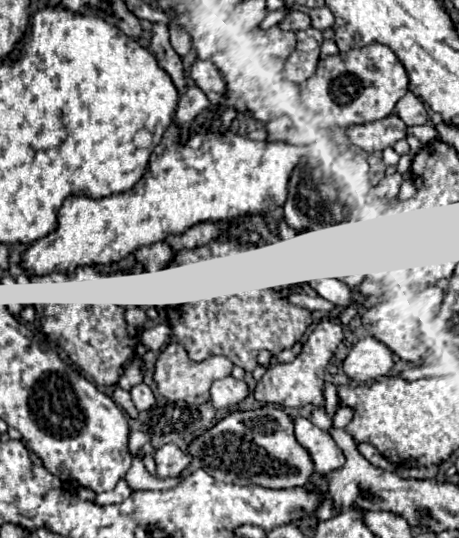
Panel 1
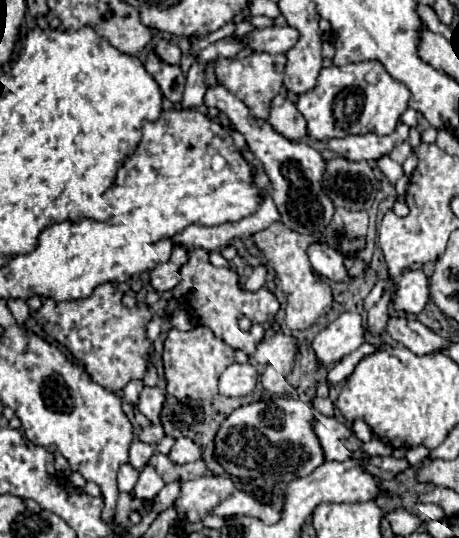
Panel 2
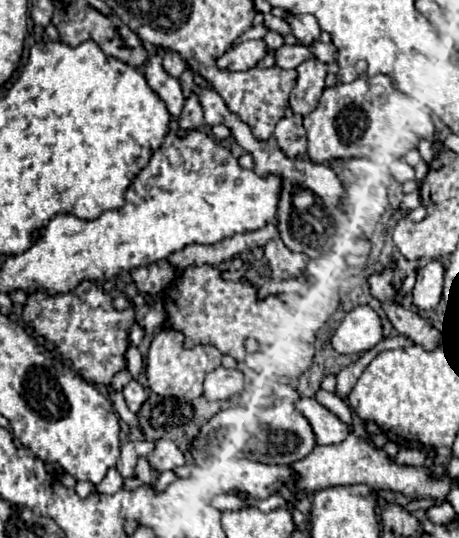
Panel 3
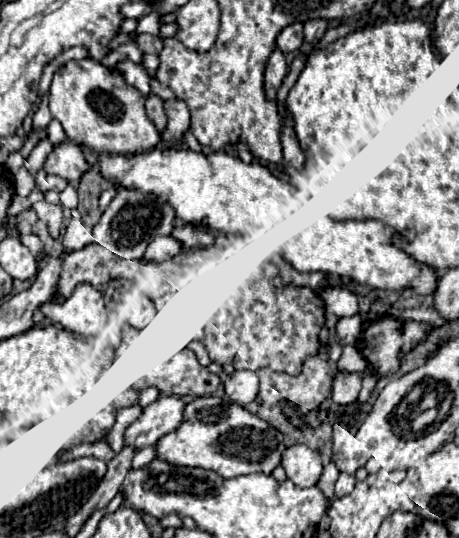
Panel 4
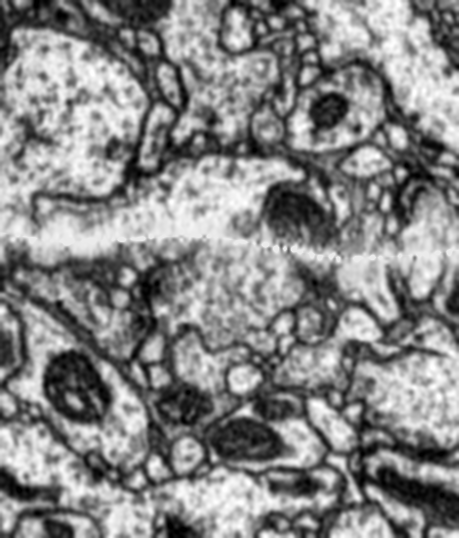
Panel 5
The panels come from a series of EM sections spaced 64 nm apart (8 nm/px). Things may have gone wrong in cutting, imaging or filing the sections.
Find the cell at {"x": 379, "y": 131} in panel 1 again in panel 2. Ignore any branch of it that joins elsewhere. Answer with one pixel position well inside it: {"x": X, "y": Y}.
{"x": 368, "y": 147}

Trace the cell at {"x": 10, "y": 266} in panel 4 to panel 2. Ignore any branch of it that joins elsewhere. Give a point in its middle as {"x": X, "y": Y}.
{"x": 413, "y": 292}

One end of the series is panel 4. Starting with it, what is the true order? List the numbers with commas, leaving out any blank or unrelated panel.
4, 5, 1, 3, 2

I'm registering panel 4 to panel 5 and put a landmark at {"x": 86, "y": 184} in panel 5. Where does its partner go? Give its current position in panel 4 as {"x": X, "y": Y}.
{"x": 358, "y": 208}

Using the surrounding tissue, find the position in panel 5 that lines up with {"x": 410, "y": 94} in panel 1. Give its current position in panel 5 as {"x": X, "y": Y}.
{"x": 390, "y": 113}

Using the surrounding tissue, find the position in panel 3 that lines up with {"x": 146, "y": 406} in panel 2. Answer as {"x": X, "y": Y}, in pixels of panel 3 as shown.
{"x": 134, "y": 407}

